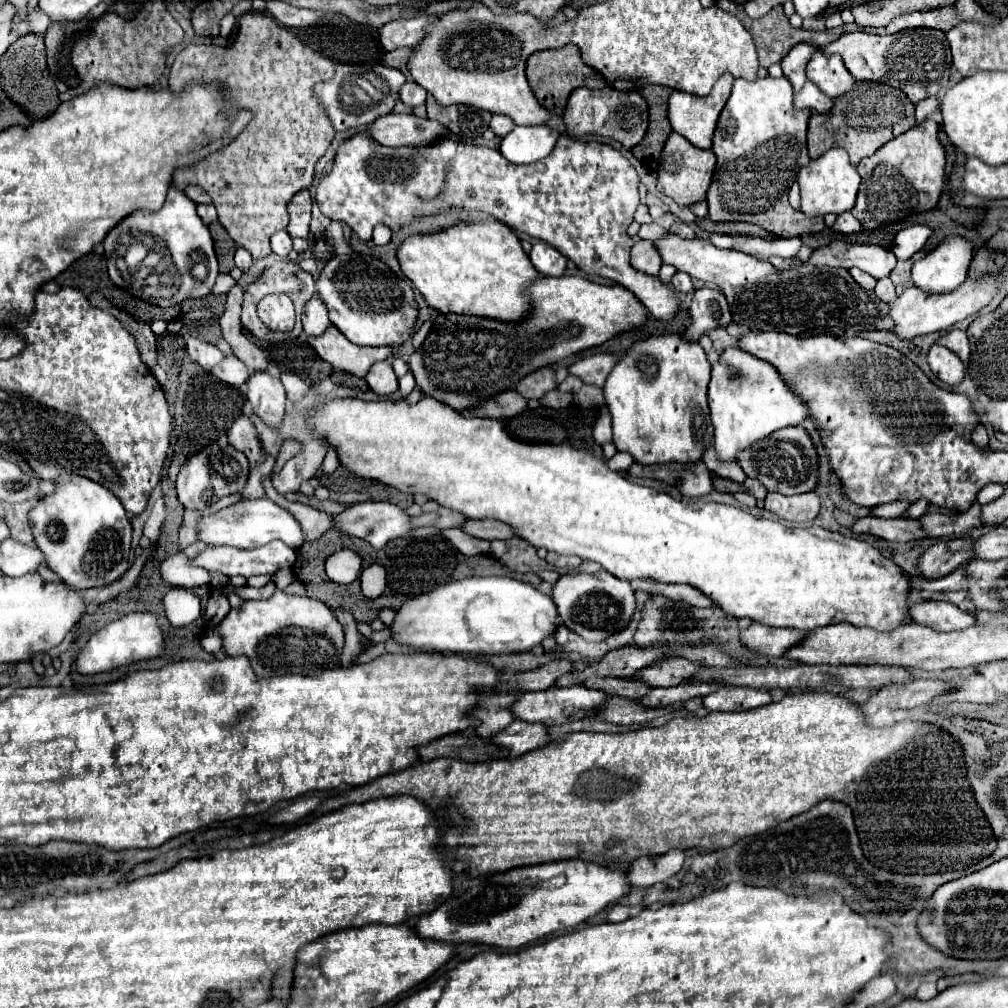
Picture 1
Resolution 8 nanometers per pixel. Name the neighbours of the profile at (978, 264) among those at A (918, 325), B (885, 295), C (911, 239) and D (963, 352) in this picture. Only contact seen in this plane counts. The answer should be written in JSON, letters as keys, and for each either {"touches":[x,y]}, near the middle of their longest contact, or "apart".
{"A":{"touches":[982,279]},"B":"apart","C":"apart","D":"apart"}

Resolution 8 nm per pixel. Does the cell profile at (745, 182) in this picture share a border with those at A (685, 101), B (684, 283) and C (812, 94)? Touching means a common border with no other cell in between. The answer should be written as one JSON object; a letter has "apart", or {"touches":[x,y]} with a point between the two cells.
{"A":{"touches":[719,113]},"B":"apart","C":{"touches":[798,109]}}

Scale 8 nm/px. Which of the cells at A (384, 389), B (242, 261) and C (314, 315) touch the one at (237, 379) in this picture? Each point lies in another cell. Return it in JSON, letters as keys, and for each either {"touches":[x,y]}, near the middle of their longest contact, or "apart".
{"A":"apart","B":"apart","C":"apart"}

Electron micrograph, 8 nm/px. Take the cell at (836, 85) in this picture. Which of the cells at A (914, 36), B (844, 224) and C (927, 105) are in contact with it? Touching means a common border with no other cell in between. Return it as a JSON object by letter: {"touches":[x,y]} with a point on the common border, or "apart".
{"A":{"touches":[843,62]},"B":"apart","C":"apart"}

